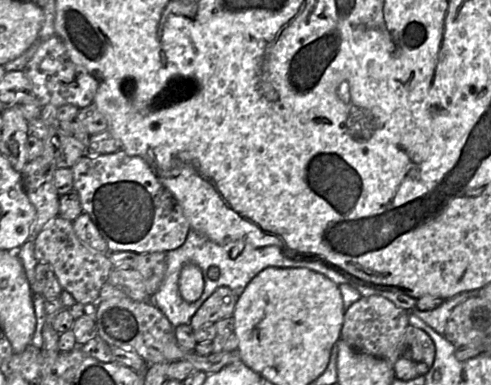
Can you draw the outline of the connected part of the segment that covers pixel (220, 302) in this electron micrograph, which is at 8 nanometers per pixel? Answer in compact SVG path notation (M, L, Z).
M228 287L217 289L197 310L189 325L196 331L206 324L232 317L239 296Z

